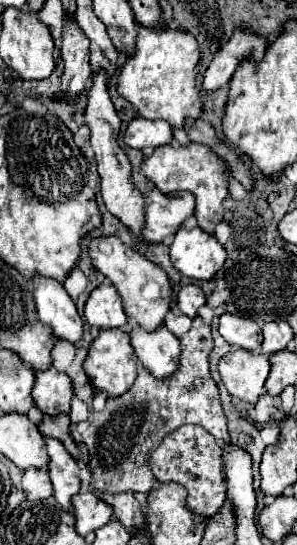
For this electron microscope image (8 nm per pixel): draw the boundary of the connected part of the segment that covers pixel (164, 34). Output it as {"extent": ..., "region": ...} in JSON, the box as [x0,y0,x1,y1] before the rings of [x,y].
{"extent":[118,25,202,127],"region":[[[138,25],[134,53],[130,53],[118,73],[118,93],[128,99],[140,117],[166,119],[172,127],[184,127],[184,117],[202,115],[202,99],[196,89],[196,65],[200,51],[196,39],[186,29],[146,29]]]}

